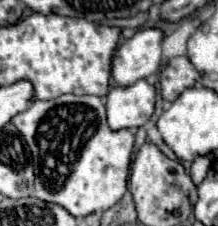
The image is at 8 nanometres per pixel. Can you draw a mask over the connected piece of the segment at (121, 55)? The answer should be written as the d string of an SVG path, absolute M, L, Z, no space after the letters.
M158 28L138 30L130 40L116 48L112 56L112 82L132 86L162 68L162 32Z

